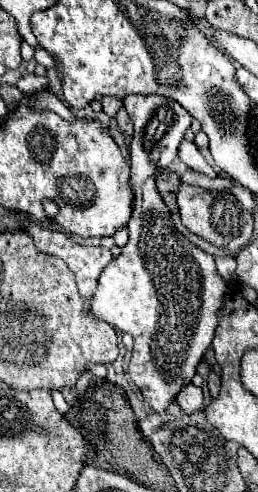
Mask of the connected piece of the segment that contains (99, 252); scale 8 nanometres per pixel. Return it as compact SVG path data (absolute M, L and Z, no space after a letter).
M35 222L25 224L23 230L35 240L35 246L41 252L49 252L49 254L65 260L65 264L73 270L73 274L77 278L77 288L79 288L81 296L87 302L91 302L99 274L113 258L111 252L103 246L81 244L63 232L41 228Z

